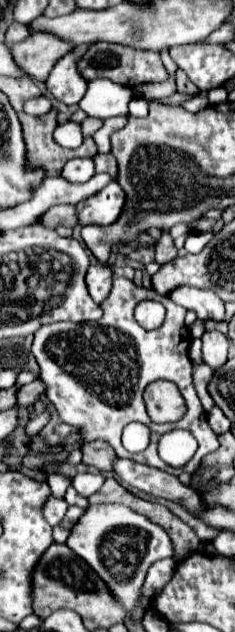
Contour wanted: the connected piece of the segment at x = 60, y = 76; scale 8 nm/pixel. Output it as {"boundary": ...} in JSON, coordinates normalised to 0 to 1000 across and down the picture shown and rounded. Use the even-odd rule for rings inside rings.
{"boundary":[[[379,68],[311,74],[226,106],[226,112],[217,112],[209,125],[200,125],[200,141],[217,144],[217,150],[243,160],[260,160],[277,166],[328,166],[353,157],[362,138],[345,138],[353,122],[328,116],[328,100],[379,81],[379,74],[387,74]]]}

